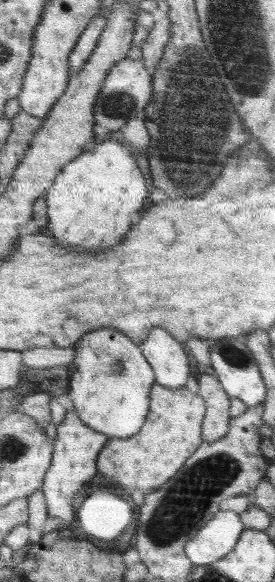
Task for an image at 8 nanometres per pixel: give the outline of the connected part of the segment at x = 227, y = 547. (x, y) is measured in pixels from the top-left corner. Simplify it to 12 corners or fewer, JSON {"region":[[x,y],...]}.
{"region":[[220,511],[187,542],[195,565],[232,552],[243,525]]}

